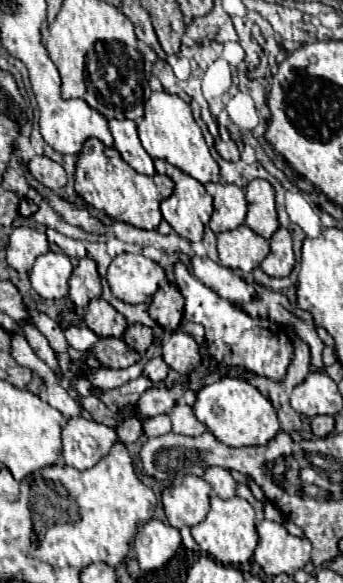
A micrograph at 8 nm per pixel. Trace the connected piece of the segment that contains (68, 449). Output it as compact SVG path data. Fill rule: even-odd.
M81 416L69 418L63 428L63 458L67 466L85 470L95 466L117 442L113 428Z

